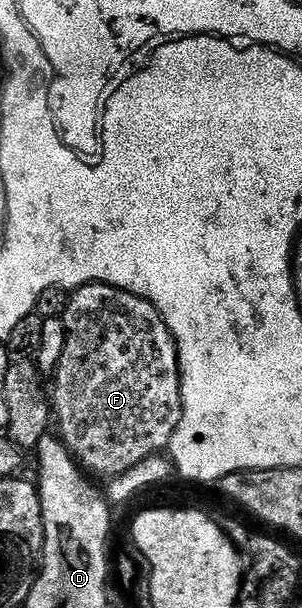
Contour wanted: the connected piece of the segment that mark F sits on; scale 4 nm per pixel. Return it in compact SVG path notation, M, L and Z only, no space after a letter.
M93 284L82 286L75 291L76 294L68 302L68 307L62 311L64 320L64 347L62 356L58 360L54 377L56 377L56 390L51 391L50 405L54 411L54 426L58 431L58 437L68 448L69 454L76 459L77 463L89 475L101 474L104 480L119 477L120 474L129 472L135 465L141 464L147 458L159 455L167 451L172 444L172 437L182 420L182 392L180 391L180 355L178 353L178 342L168 330L168 326L162 320L162 316L152 307L149 302L134 296L125 290L119 290L113 286L101 286Z

